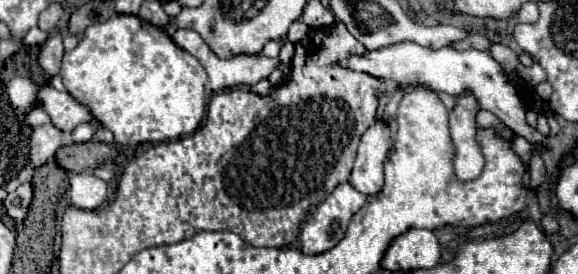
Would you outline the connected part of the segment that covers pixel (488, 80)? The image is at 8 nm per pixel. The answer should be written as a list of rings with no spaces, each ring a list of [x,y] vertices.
[[[399,43],[387,49],[369,51],[363,55],[353,55],[349,59],[343,59],[339,63],[341,67],[349,67],[353,71],[361,71],[367,75],[373,75],[377,79],[395,81],[397,85],[425,85],[433,91],[441,91],[453,97],[463,95],[469,91],[481,109],[491,111],[497,115],[515,135],[525,137],[529,143],[537,143],[539,149],[545,145],[547,137],[541,135],[537,129],[531,129],[525,121],[525,105],[519,95],[517,83],[511,79],[511,75],[485,51],[477,49],[463,49],[457,51],[455,47],[441,47],[441,49],[429,49],[421,47],[417,43]]]

